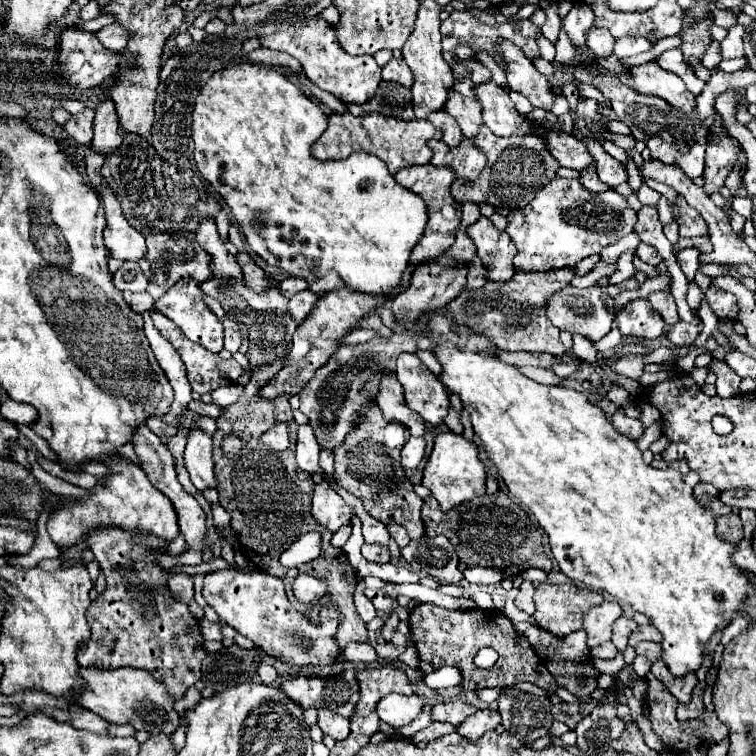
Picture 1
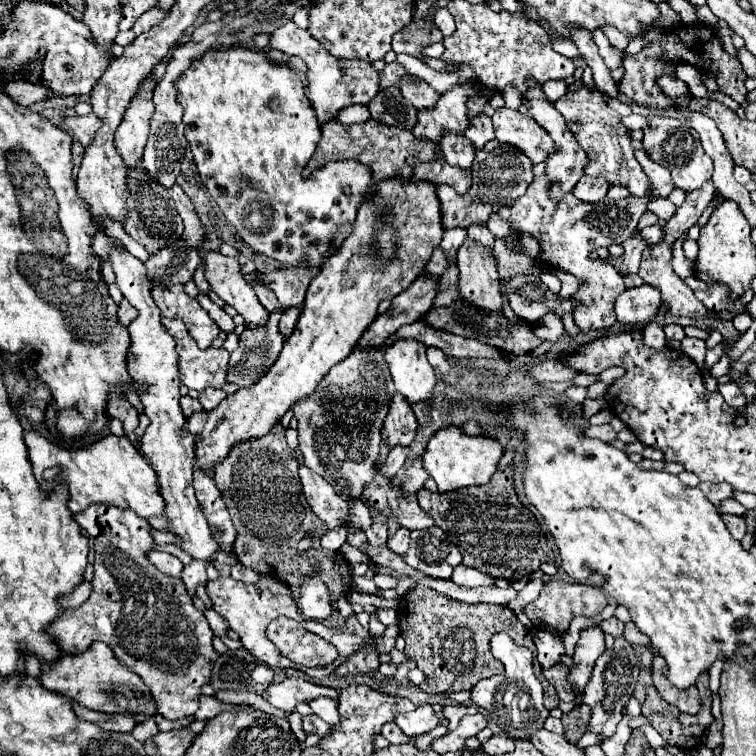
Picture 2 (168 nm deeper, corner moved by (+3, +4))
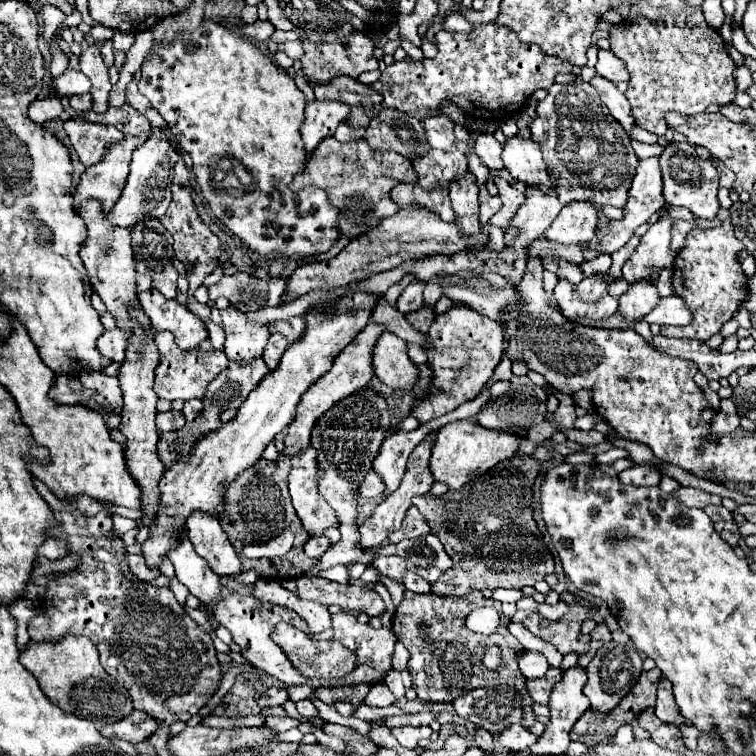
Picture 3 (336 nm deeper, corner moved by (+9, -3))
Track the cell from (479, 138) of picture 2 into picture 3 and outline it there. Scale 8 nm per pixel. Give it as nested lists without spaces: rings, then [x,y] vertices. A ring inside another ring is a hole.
[[[480,135],[474,141],[474,151],[478,153],[480,161],[488,167],[488,169],[504,169],[504,163],[500,159],[502,155],[502,145],[496,141],[494,135]]]

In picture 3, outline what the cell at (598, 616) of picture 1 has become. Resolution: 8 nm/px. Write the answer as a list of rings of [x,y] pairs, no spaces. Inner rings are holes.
[[[572,667],[564,673],[562,681],[556,683],[556,687],[552,689],[550,693],[550,703],[548,703],[548,709],[550,709],[550,721],[546,723],[546,729],[544,733],[538,737],[538,741],[532,745],[532,747],[526,747],[524,751],[518,751],[518,755],[562,755],[570,743],[570,729],[572,725],[580,719],[580,715],[590,707],[588,699],[584,697],[582,693],[582,687],[586,683],[586,673],[584,669],[578,669],[578,667]]]

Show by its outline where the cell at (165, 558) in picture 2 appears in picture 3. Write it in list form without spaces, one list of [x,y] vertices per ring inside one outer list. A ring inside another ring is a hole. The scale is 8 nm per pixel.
[[[128,555],[128,567],[140,581],[154,581],[160,575],[156,569],[146,569],[146,561],[140,555]]]

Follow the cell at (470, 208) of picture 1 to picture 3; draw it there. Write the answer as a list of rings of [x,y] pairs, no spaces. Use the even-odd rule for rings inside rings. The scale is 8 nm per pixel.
[[[432,277],[424,289],[424,305],[434,307],[436,301],[442,297],[442,289],[440,289],[440,277]]]

